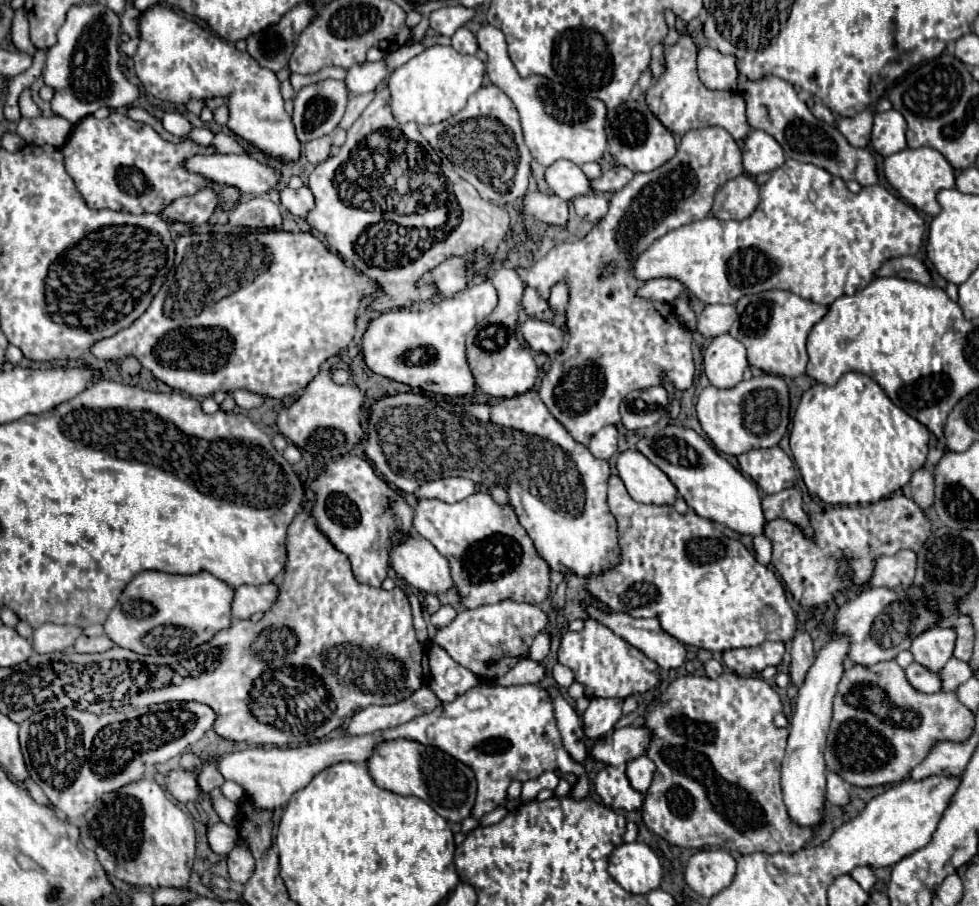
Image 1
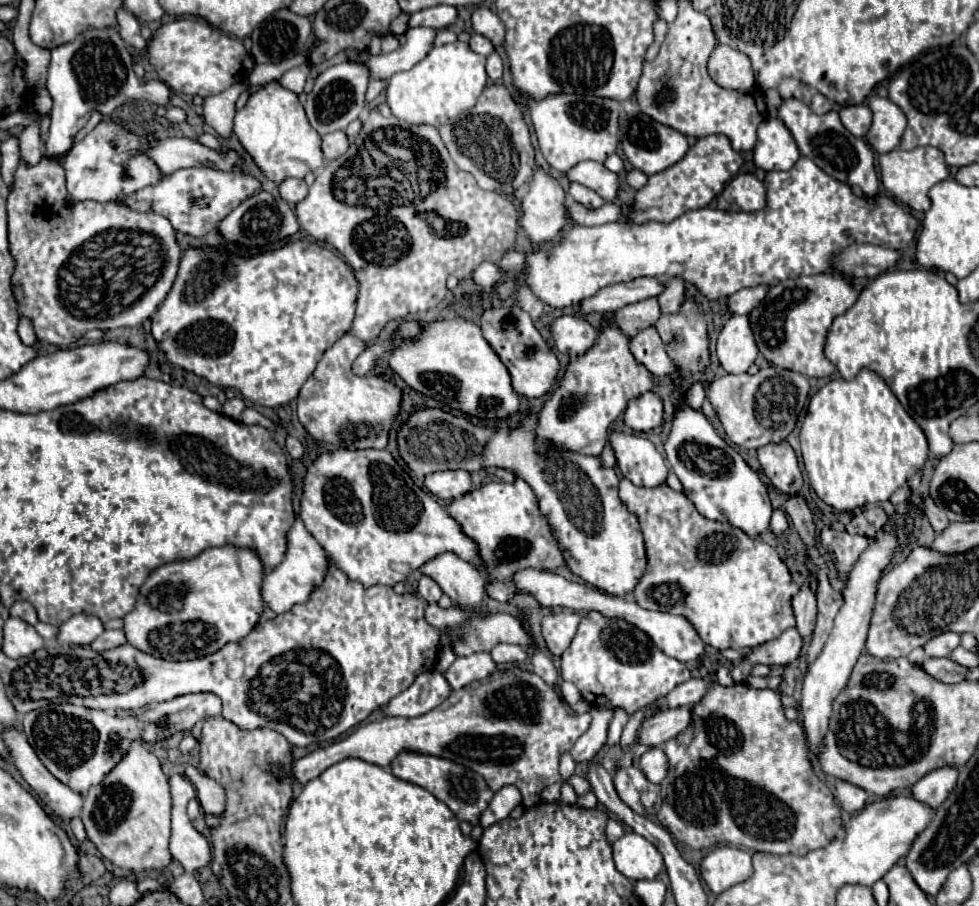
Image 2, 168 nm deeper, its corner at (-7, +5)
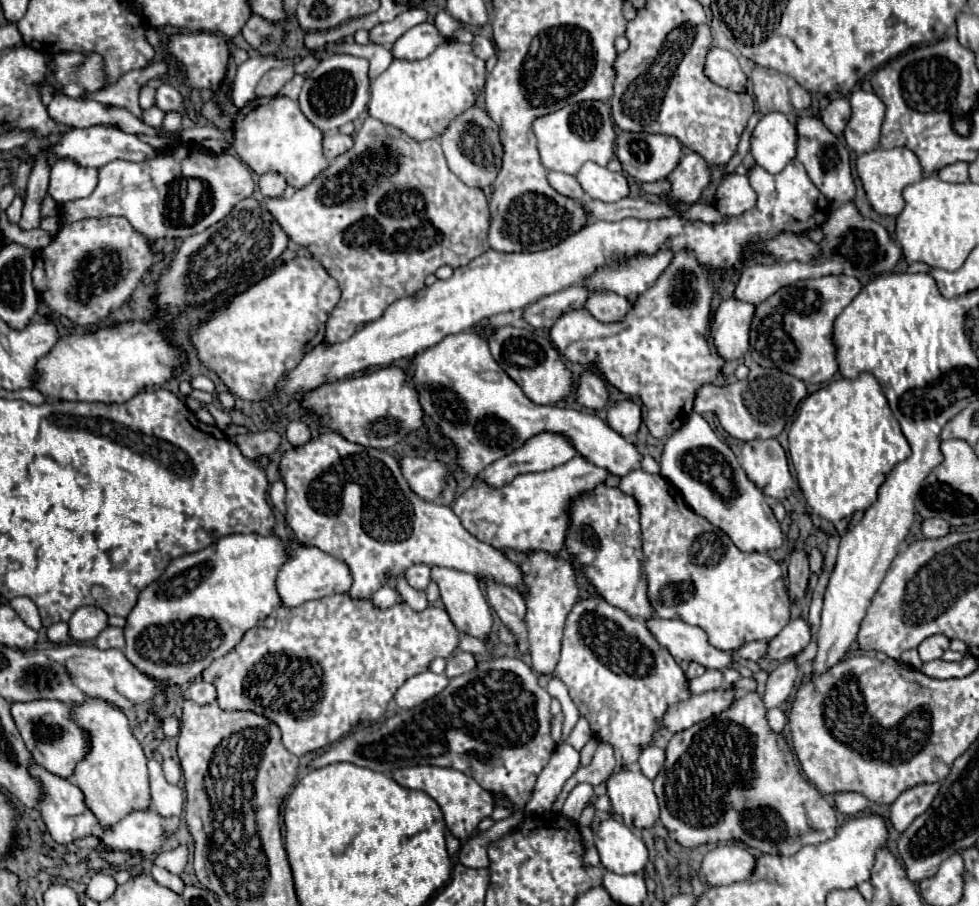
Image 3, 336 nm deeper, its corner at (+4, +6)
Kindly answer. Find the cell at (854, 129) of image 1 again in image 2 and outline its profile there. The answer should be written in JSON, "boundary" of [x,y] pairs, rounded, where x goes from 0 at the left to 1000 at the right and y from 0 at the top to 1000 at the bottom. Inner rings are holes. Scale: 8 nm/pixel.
{"boundary":[[[869,115],[857,121],[861,139],[875,152],[882,152],[890,139],[890,121],[886,115]]]}

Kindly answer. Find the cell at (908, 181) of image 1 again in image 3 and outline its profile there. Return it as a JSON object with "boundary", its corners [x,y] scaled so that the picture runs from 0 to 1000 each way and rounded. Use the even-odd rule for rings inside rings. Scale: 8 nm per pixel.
{"boundary":[[[897,162],[889,169],[880,169],[874,175],[874,187],[876,187],[876,193],[883,202],[883,211],[885,211],[889,226],[901,237],[919,237],[925,226],[921,211],[927,204],[938,202],[944,195],[944,189],[942,189],[942,182],[940,182],[936,169],[925,162],[913,162],[913,164],[899,164]]]}

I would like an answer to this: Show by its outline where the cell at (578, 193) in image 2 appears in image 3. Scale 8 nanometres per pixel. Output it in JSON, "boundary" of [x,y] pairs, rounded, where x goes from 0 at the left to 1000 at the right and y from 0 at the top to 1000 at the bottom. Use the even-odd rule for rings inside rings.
{"boundary":[[[562,189],[562,191],[560,191],[560,202],[562,202],[570,213],[574,213],[574,215],[586,220],[586,222],[597,222],[597,220],[599,220],[597,209],[592,206],[592,202],[588,200],[588,195],[584,195],[584,193]]]}

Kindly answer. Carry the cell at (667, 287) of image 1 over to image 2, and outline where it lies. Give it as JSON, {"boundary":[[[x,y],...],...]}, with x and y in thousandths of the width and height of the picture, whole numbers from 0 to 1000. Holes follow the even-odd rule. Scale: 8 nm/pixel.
{"boundary":[[[649,307],[645,311],[632,311],[632,313],[614,318],[604,329],[598,329],[591,336],[591,347],[600,349],[600,347],[630,344],[638,336],[673,327],[675,322],[677,322],[677,311],[671,307]]]}

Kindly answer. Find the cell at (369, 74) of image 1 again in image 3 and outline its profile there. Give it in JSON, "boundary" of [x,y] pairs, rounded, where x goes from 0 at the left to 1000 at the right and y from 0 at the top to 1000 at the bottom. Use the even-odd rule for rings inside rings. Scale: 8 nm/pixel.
{"boundary":[[[431,25],[421,32],[417,32],[402,50],[400,50],[400,61],[402,65],[415,65],[415,67],[425,67],[437,63],[447,47],[451,47],[454,41],[447,36],[447,32],[441,25]]]}

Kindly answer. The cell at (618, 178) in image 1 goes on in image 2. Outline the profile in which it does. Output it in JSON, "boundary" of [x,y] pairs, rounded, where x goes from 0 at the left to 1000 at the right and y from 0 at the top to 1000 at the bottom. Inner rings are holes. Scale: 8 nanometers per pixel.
{"boundary":[[[645,188],[645,190],[638,194],[638,199],[640,199],[642,205],[649,208],[649,210],[653,210],[653,208],[657,208],[657,205],[661,203],[661,194],[659,194],[657,190],[653,190],[653,188]]]}

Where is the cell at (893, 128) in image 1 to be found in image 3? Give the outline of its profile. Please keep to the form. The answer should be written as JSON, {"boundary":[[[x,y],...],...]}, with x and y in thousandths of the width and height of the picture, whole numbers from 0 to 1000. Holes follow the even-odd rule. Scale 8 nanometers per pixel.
{"boundary":[[[874,98],[868,105],[870,129],[862,142],[864,158],[874,169],[885,169],[897,162],[899,158],[899,140],[903,134],[905,118],[893,103],[885,103]]]}

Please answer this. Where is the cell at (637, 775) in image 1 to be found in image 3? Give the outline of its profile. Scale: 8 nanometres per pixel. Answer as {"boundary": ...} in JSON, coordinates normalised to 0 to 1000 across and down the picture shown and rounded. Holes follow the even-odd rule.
{"boundary":[[[668,822],[658,825],[656,831],[654,831],[654,836],[652,836],[652,844],[654,844],[654,851],[662,860],[668,860],[672,855],[674,847],[678,844],[678,827],[668,825]]]}

